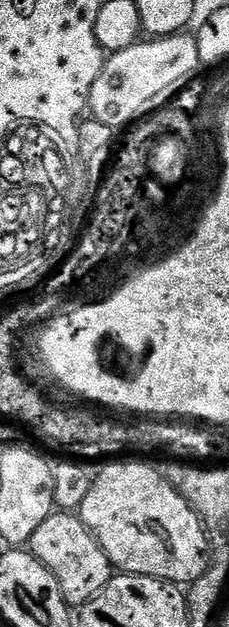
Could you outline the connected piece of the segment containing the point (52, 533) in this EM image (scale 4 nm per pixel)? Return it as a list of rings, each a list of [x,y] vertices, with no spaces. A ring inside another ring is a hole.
[[[54,512],[34,532],[30,553],[58,580],[69,607],[83,608],[114,577],[114,567],[95,536],[75,513]]]

